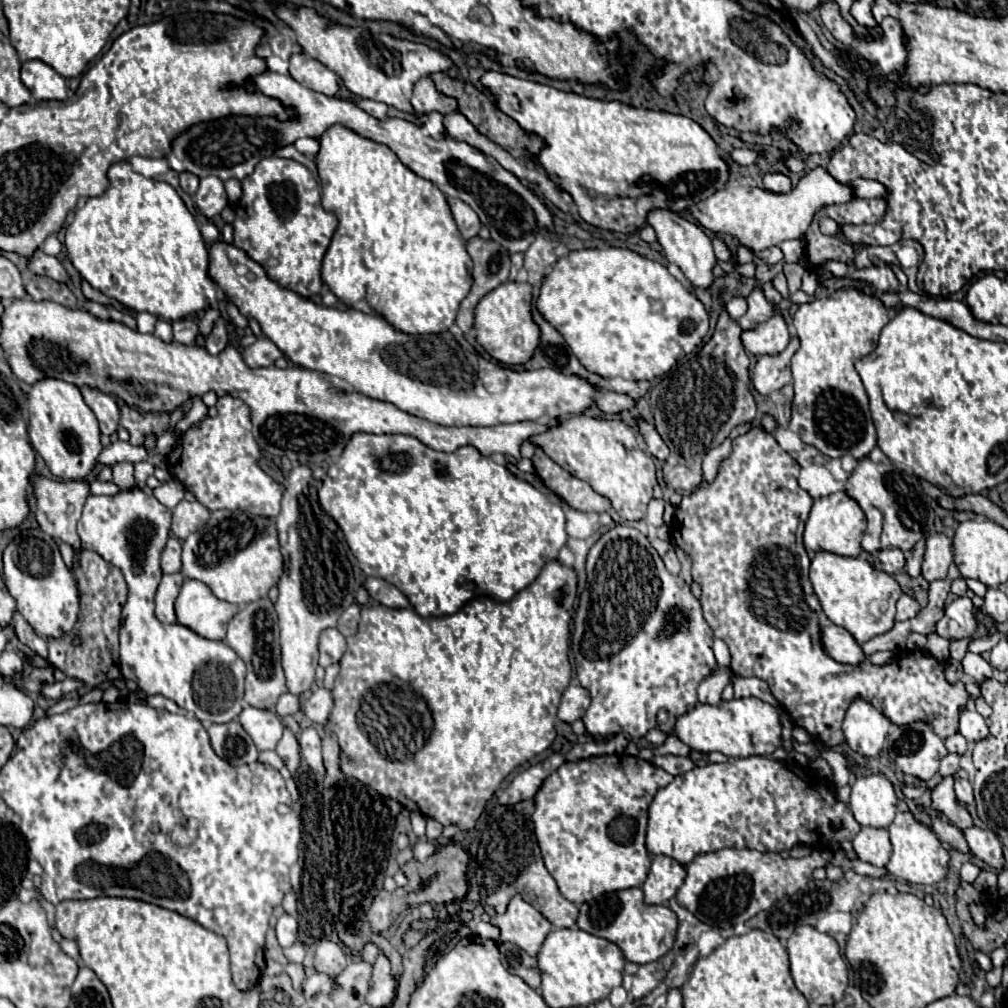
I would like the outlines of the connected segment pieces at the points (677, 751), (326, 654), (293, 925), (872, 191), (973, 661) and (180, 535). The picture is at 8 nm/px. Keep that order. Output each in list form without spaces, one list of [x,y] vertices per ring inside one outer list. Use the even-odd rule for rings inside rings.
[[[669,737],[663,747],[657,747],[655,753],[671,753],[671,755],[683,755],[683,757],[691,757],[693,749],[689,749],[685,743],[681,743],[677,737]]]
[[[325,629],[319,635],[319,665],[339,663],[345,651],[345,637],[337,629]]]
[[[283,915],[279,917],[277,921],[277,939],[279,939],[279,945],[285,949],[285,947],[291,947],[297,939],[297,919],[291,917],[291,915]]]
[[[856,179],[847,183],[851,188],[854,188],[855,195],[859,198],[884,198],[887,191],[881,183],[877,181]]]
[[[967,653],[961,661],[963,665],[963,671],[973,677],[977,683],[983,683],[985,679],[993,679],[993,667],[981,657],[981,655],[975,655],[975,653]]]
[[[179,501],[179,505],[173,509],[173,523],[171,523],[171,531],[177,539],[185,539],[189,537],[195,529],[203,527],[207,523],[209,517],[209,509],[197,501]]]

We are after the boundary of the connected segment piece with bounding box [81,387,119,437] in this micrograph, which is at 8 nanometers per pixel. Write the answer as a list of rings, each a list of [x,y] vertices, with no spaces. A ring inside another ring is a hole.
[[[83,387],[81,393],[83,393],[85,403],[95,413],[99,427],[101,427],[101,433],[115,437],[115,433],[119,429],[119,407],[117,407],[115,399],[105,395],[105,393],[99,393],[95,389],[89,389],[89,387]]]

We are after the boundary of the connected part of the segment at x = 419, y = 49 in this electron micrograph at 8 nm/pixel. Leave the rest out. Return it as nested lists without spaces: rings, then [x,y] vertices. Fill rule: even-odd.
[[[281,5],[275,13],[295,31],[297,43],[303,51],[339,75],[343,85],[357,97],[389,103],[401,111],[411,113],[409,103],[413,85],[427,73],[445,71],[451,67],[451,61],[435,49],[429,49],[421,43],[401,41],[389,35],[371,35],[359,27],[341,27],[331,25],[327,19],[319,17],[313,9],[295,9],[291,5]]]

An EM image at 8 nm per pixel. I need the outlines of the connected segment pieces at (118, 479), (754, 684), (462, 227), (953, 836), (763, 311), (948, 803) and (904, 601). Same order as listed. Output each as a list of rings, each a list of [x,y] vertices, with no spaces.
[[[121,461],[113,465],[113,483],[117,483],[121,489],[133,489],[135,477],[133,477],[133,463]]]
[[[737,677],[733,681],[733,687],[735,687],[735,697],[757,697],[765,703],[771,703],[773,707],[781,709],[779,703],[773,699],[767,683],[763,679],[757,679],[757,677]]]
[[[449,197],[447,203],[449,203],[449,207],[451,207],[451,213],[453,213],[455,221],[457,221],[457,227],[459,227],[459,231],[461,231],[463,239],[469,241],[471,237],[477,237],[477,235],[479,235],[479,229],[481,229],[481,223],[479,223],[477,213],[475,213],[467,203],[463,203],[463,201],[459,201],[459,199]]]
[[[931,815],[931,827],[935,829],[935,833],[943,839],[943,841],[947,841],[951,847],[955,847],[957,851],[963,851],[963,853],[967,853],[969,851],[969,847],[967,847],[967,841],[965,841],[965,837],[963,837],[963,833],[957,829],[957,827],[951,827],[949,823],[945,823],[941,817],[937,817],[937,815]]]
[[[755,289],[755,291],[749,295],[747,303],[749,303],[747,313],[737,321],[743,331],[755,329],[761,321],[767,321],[767,319],[773,315],[773,307],[767,303],[767,299],[765,299],[765,295],[761,293],[761,289]]]
[[[945,777],[937,787],[931,789],[931,795],[933,795],[931,797],[933,799],[933,807],[939,809],[941,813],[945,813],[951,821],[955,821],[959,829],[965,829],[965,827],[973,825],[971,815],[961,805],[957,805],[957,801],[955,801],[953,777]]]
[[[903,593],[903,595],[899,597],[899,601],[897,601],[897,615],[895,615],[895,619],[897,619],[897,621],[913,619],[913,617],[919,613],[919,609],[921,609],[921,607],[919,607],[917,599]]]

